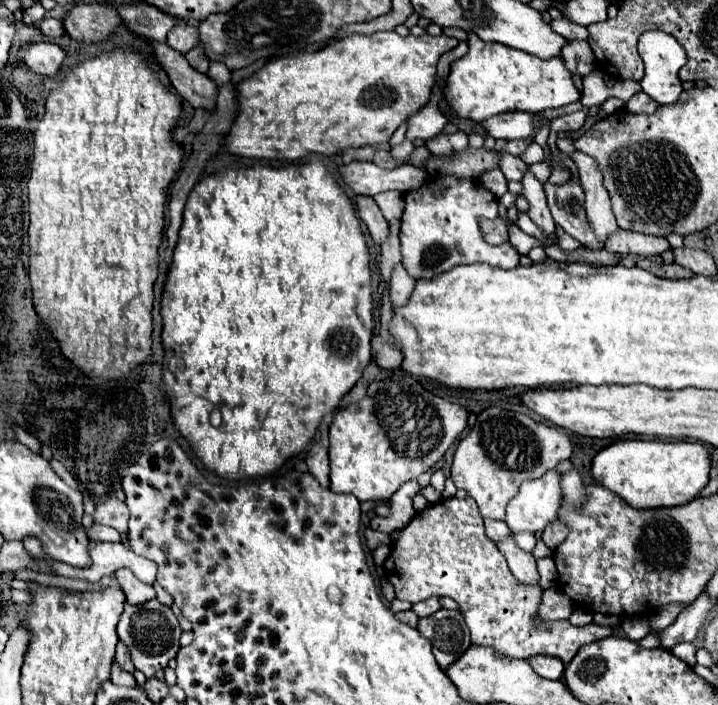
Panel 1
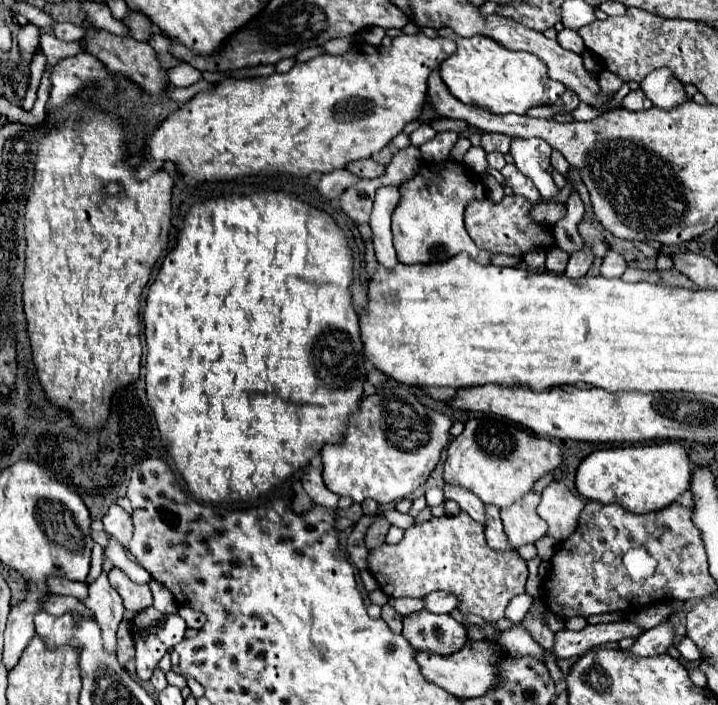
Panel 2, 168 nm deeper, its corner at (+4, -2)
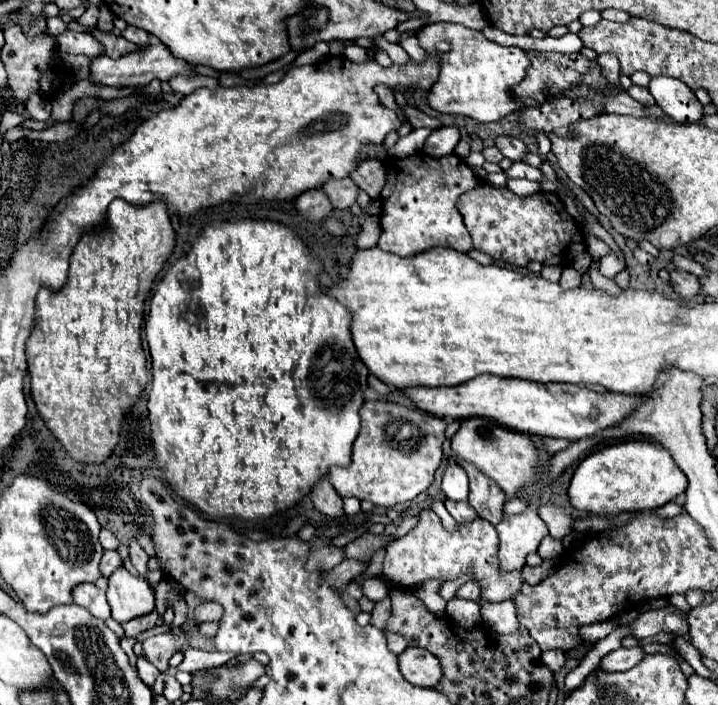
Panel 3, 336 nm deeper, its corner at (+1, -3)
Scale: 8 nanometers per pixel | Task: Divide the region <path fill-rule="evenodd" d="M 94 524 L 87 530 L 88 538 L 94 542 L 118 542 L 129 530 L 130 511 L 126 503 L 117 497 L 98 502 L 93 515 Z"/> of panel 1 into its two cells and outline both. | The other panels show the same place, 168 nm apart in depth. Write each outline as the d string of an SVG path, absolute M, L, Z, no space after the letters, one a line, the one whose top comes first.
M114 494L96 504L93 518L95 523L117 530L122 538L127 535L130 511L126 503L118 500Z
M94 523L87 530L88 538L91 543L94 542L118 542L121 541L121 534L114 528L109 528L109 526L103 526L102 524Z

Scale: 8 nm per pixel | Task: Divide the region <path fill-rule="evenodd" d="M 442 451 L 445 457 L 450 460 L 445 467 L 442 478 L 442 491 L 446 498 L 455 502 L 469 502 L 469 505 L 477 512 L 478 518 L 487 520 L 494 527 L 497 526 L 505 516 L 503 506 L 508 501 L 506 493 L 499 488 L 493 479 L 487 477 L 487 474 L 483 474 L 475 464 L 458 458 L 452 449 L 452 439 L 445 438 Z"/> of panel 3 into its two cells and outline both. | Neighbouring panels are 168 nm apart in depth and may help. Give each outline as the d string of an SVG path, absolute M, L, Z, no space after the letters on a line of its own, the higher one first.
M445 438L442 451L448 460L465 468L469 482L468 502L477 512L478 518L487 520L494 527L497 526L505 516L503 506L508 501L506 493L499 488L493 479L487 477L487 474L483 474L475 464L458 458L452 449L452 439Z
M450 460L442 478L442 491L448 500L468 502L469 482L465 468Z

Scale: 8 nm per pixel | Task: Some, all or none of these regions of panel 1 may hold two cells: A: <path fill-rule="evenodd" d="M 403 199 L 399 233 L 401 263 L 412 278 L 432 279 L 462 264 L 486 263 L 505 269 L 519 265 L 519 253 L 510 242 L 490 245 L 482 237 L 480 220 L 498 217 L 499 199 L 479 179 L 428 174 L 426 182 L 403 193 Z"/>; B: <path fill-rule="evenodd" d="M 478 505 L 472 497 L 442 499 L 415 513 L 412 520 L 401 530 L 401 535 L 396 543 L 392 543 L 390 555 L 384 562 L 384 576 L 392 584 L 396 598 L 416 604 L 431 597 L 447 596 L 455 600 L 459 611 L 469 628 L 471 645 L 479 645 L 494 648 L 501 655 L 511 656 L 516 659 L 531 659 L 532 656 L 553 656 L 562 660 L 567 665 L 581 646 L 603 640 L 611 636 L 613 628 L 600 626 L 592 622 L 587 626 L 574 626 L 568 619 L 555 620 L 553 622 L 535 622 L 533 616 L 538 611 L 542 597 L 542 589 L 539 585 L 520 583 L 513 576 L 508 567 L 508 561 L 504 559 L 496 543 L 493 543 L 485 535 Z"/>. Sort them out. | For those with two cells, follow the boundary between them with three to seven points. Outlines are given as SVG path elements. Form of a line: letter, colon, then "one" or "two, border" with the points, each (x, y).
A: one
B: one

